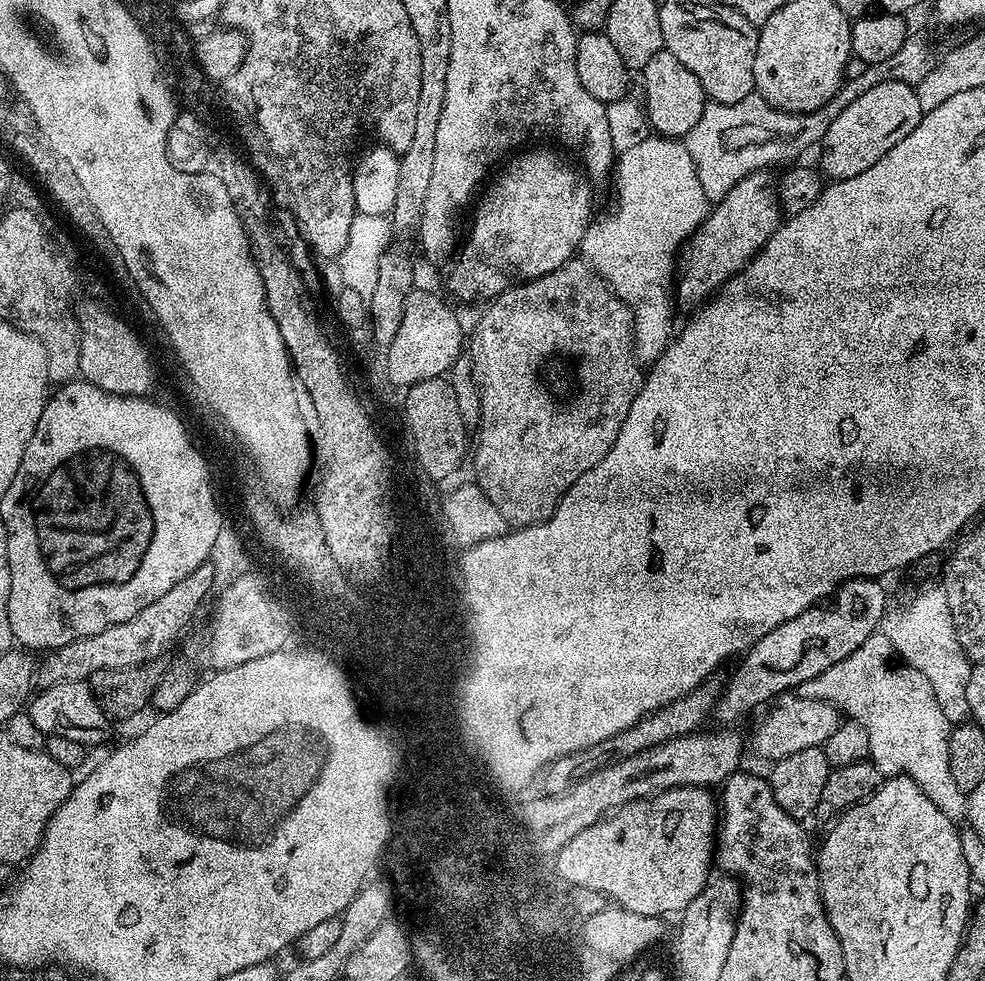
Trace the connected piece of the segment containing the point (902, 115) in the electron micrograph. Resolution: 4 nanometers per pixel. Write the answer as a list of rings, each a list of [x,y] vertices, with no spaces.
[[[878,82],[878,86],[870,86],[866,94],[854,98],[838,118],[826,130],[822,141],[824,153],[820,156],[818,168],[829,181],[854,178],[854,174],[862,174],[862,170],[870,170],[886,150],[891,150],[897,142],[902,142],[914,126],[918,126],[921,118],[915,87],[906,82]]]

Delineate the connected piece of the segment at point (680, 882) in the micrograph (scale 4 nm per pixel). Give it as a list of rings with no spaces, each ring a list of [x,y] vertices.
[[[671,788],[665,792],[659,792],[657,796],[647,800],[635,800],[629,804],[624,804],[621,808],[617,808],[615,812],[605,816],[600,823],[594,826],[586,826],[586,830],[582,830],[582,834],[574,834],[574,838],[570,838],[570,842],[566,842],[566,846],[562,846],[560,851],[555,853],[554,872],[558,876],[566,878],[568,883],[572,884],[573,888],[594,890],[606,897],[613,905],[624,908],[626,911],[633,911],[635,914],[668,918],[671,912],[676,912],[675,914],[683,913],[684,908],[690,906],[690,902],[694,902],[694,898],[698,898],[698,894],[704,889],[705,884],[709,883],[710,875],[708,876],[708,871],[711,870],[712,864],[714,865],[714,849],[717,839],[717,797],[706,788]]]

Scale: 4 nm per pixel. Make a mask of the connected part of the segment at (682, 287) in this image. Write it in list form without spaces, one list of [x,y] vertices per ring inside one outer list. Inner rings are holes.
[[[761,170],[742,178],[729,190],[726,198],[715,201],[708,217],[688,237],[678,258],[678,279],[674,284],[677,305],[696,310],[723,288],[730,277],[759,254],[782,223],[782,205],[775,187],[768,185],[767,171]]]

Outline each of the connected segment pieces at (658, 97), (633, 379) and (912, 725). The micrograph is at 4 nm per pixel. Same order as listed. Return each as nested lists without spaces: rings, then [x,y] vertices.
[[[662,50],[646,62],[642,70],[644,76],[644,104],[647,123],[652,123],[651,131],[662,136],[683,138],[688,135],[694,126],[698,126],[698,118],[702,118],[702,110],[706,103],[706,97],[702,90],[702,82],[674,58],[667,50]]]
[[[582,258],[570,259],[562,266],[558,266],[558,270],[539,276],[536,280],[517,283],[504,291],[501,296],[497,296],[485,308],[488,309],[481,314],[480,321],[477,322],[472,336],[470,332],[470,339],[466,344],[467,351],[472,357],[472,369],[482,402],[480,427],[474,436],[474,451],[470,456],[470,464],[476,467],[474,477],[476,487],[484,491],[490,502],[494,502],[501,521],[505,525],[512,524],[508,526],[513,529],[525,528],[549,520],[560,499],[568,493],[570,486],[575,484],[578,477],[586,474],[586,470],[598,466],[602,458],[606,458],[606,454],[618,438],[618,430],[622,430],[622,422],[626,422],[626,414],[630,414],[634,398],[638,398],[640,388],[644,385],[645,373],[636,358],[632,335],[634,318],[630,306],[626,306],[626,302],[622,302],[622,298],[618,298],[618,294],[614,294],[608,283]]]
[[[873,634],[869,640],[862,642],[850,658],[842,658],[830,670],[818,674],[810,682],[798,689],[799,695],[805,700],[824,700],[836,707],[847,719],[857,720],[866,726],[866,735],[870,738],[868,755],[870,763],[878,769],[881,777],[908,776],[916,782],[922,794],[946,814],[953,822],[960,822],[968,815],[968,797],[965,792],[958,790],[954,778],[950,774],[948,761],[948,733],[950,725],[946,714],[942,714],[942,706],[938,706],[938,698],[918,670],[898,663],[898,657],[892,650],[892,643],[882,634]]]

